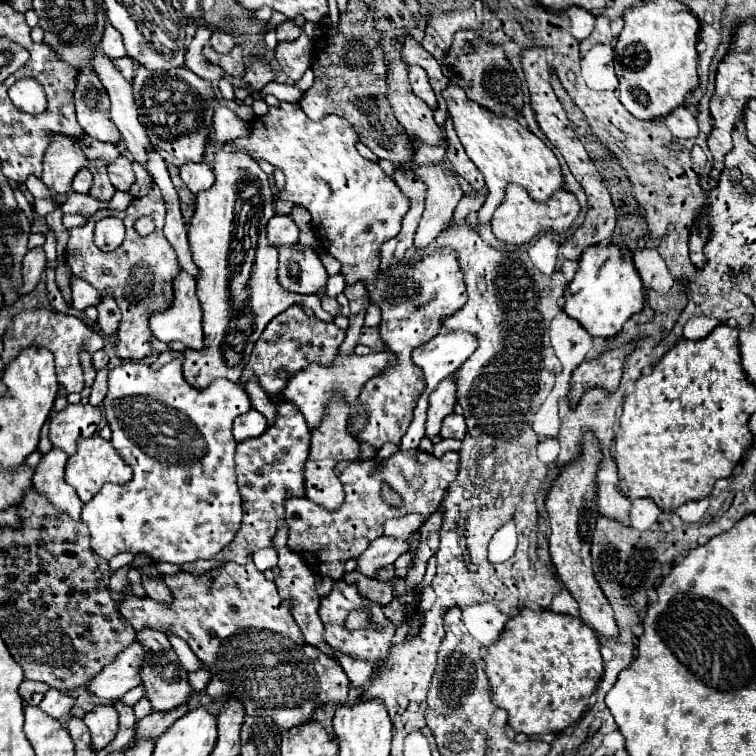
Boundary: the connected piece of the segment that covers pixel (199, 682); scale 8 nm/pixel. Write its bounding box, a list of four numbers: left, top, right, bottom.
[188,669,210,693]

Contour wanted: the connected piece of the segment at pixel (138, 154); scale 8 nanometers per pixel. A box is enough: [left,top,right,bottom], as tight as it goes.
[92,47,154,169]

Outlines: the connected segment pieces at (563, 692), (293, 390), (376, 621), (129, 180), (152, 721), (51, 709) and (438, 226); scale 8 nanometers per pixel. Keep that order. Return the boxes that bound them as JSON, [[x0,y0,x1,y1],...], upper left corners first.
[[484,609,604,737],[284,351,396,429],[318,579,396,665],[108,155,136,191],[132,707,184,741],[40,689,74,719],[414,163,464,251]]

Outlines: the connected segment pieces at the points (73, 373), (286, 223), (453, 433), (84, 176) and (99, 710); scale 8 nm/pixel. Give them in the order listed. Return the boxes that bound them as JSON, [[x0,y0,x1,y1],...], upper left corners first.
[[2,309,104,393],[268,215,298,249],[440,413,466,439],[72,167,94,193],[84,705,118,751]]

